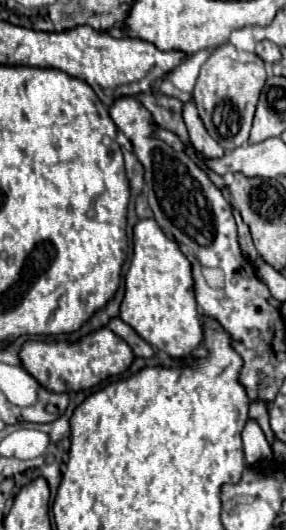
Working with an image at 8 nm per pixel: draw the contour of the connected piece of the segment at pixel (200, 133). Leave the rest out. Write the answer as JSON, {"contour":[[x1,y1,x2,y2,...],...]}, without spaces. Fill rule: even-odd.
{"contour":[[193,102,183,106,183,120,187,124,187,130,189,130,189,136,191,136,191,144,197,148,197,152,207,156,209,160,223,156,223,148,207,134,207,130,205,130,205,126,203,126]]}

